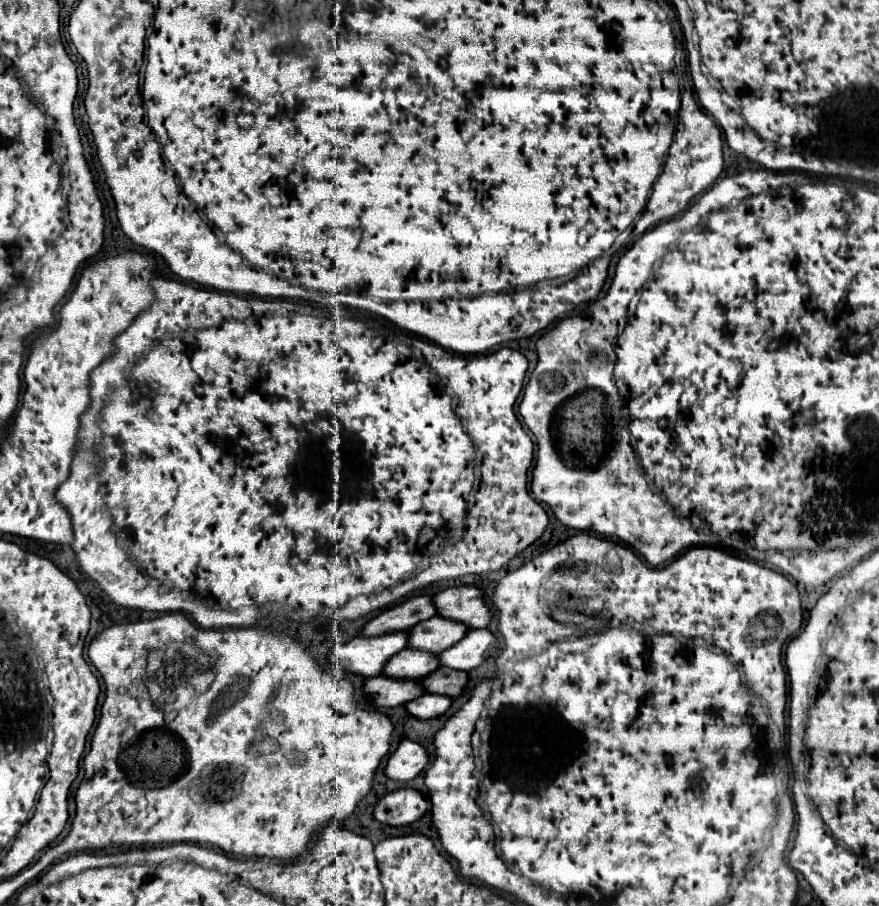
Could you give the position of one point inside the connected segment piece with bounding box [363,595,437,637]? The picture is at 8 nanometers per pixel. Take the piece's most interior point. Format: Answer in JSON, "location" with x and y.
{"location":[404,615]}

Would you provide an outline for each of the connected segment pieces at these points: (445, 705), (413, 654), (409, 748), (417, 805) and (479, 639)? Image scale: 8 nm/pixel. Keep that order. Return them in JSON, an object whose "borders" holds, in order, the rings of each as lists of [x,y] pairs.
{"borders":[[[[425,693],[423,697],[417,697],[415,701],[407,703],[407,711],[417,719],[433,719],[443,715],[451,707],[453,699],[443,697],[437,693]]],[[[403,649],[391,661],[387,663],[387,673],[389,677],[411,677],[411,679],[423,679],[427,673],[433,673],[435,669],[441,667],[439,653],[431,651],[417,651],[417,649]]],[[[405,739],[397,747],[397,751],[389,757],[385,775],[397,781],[411,781],[425,769],[427,763],[429,763],[427,749],[415,741]]],[[[397,789],[389,795],[385,795],[377,807],[375,807],[375,819],[385,823],[385,825],[393,825],[393,827],[403,827],[403,825],[411,825],[417,819],[421,819],[427,811],[429,803],[423,797],[421,791],[417,789]]],[[[471,629],[459,643],[441,653],[441,661],[445,667],[471,671],[479,667],[485,659],[489,659],[497,651],[495,635],[485,629]]]]}

